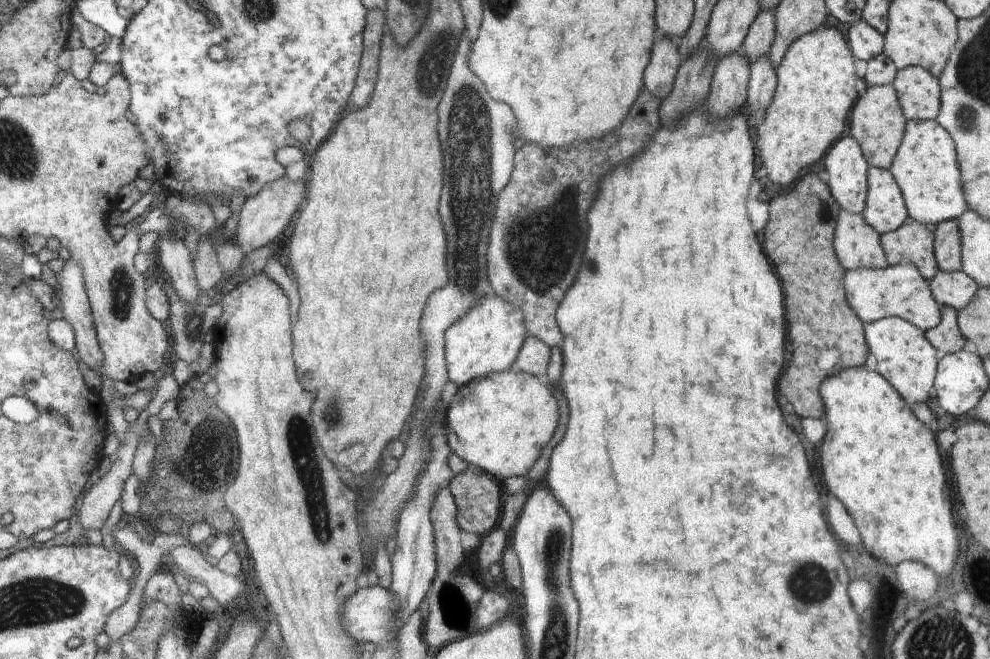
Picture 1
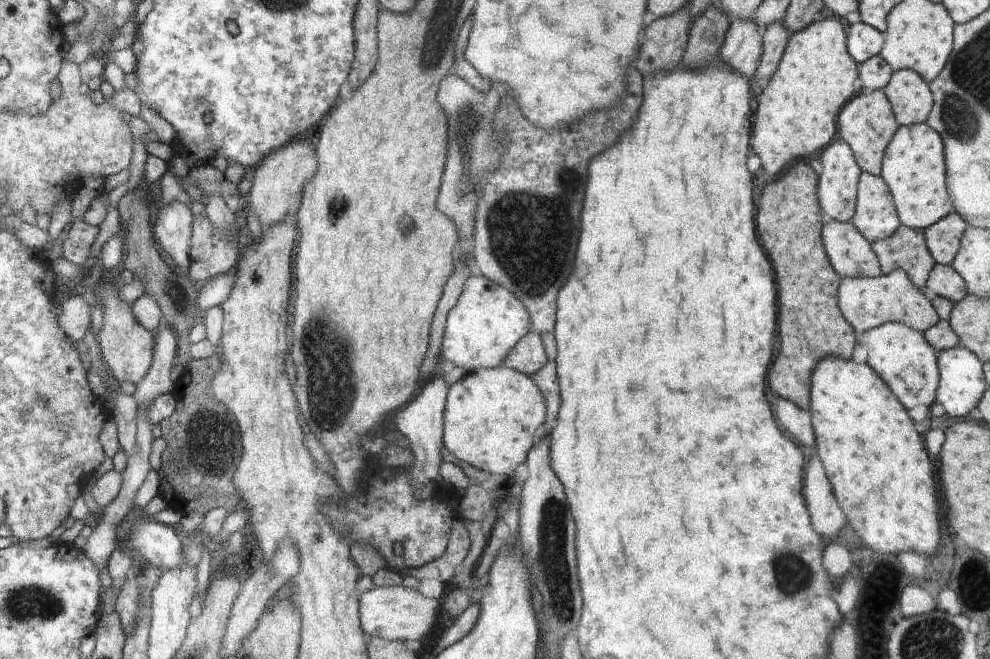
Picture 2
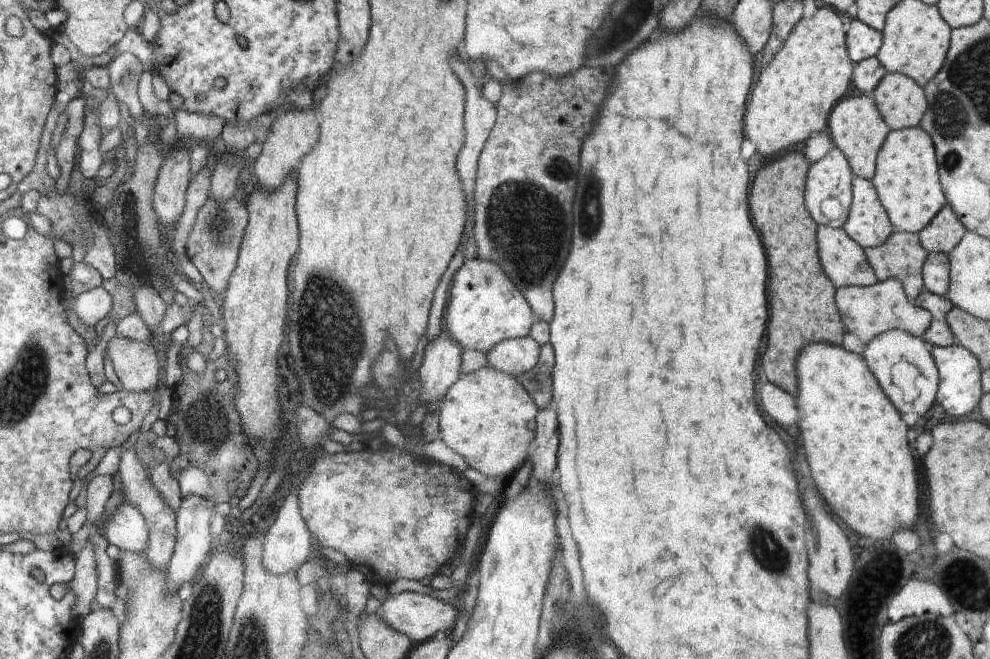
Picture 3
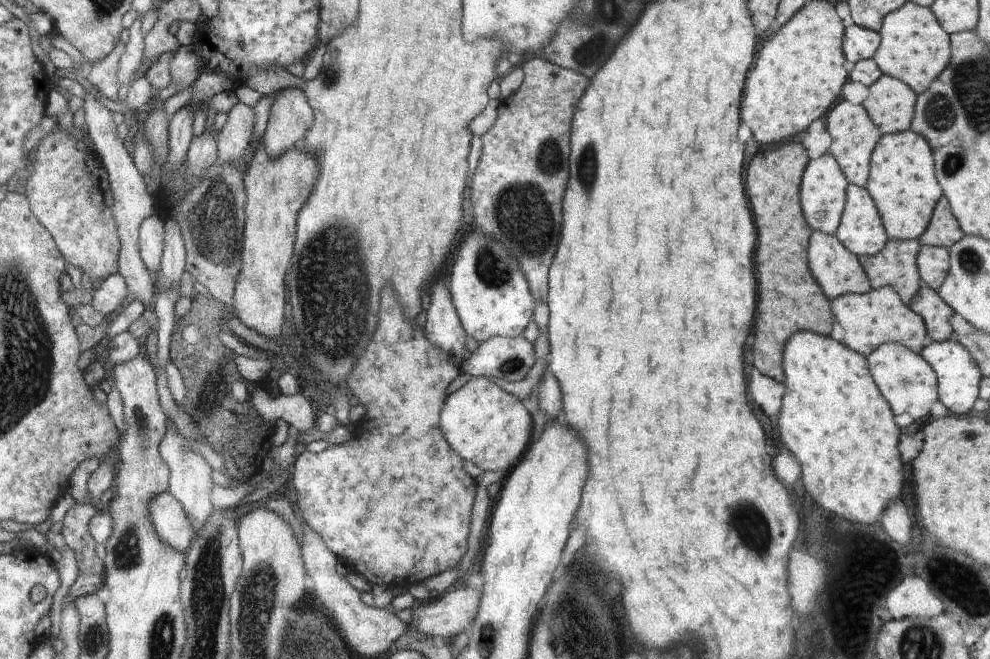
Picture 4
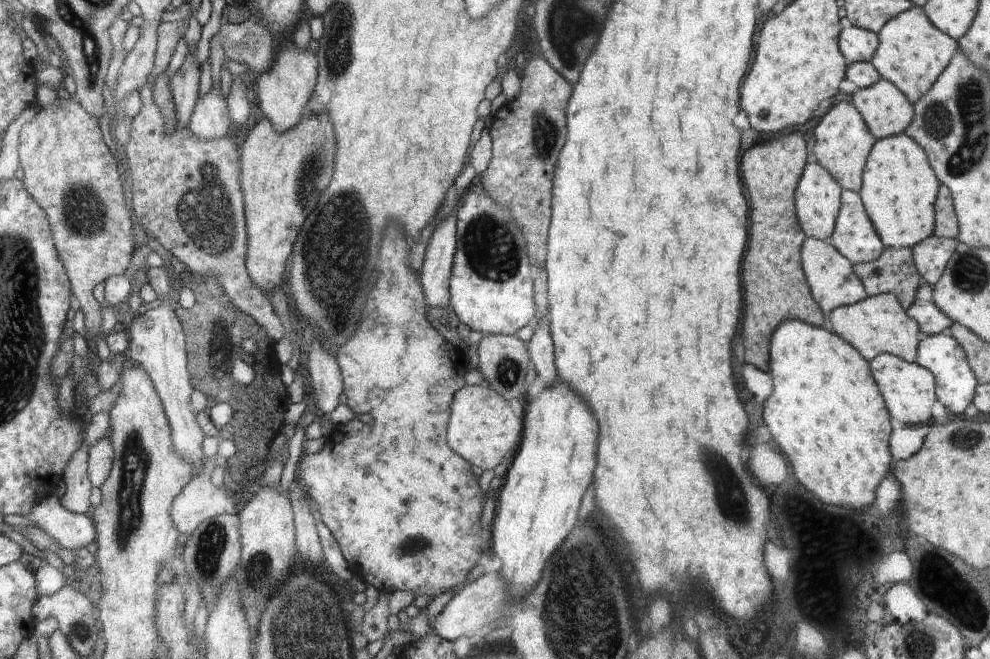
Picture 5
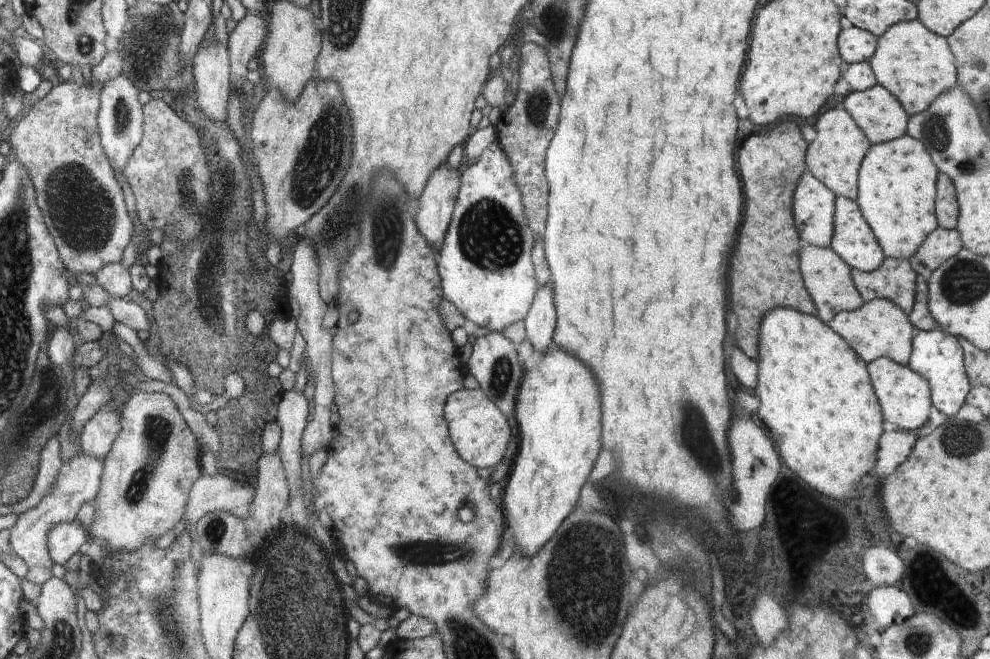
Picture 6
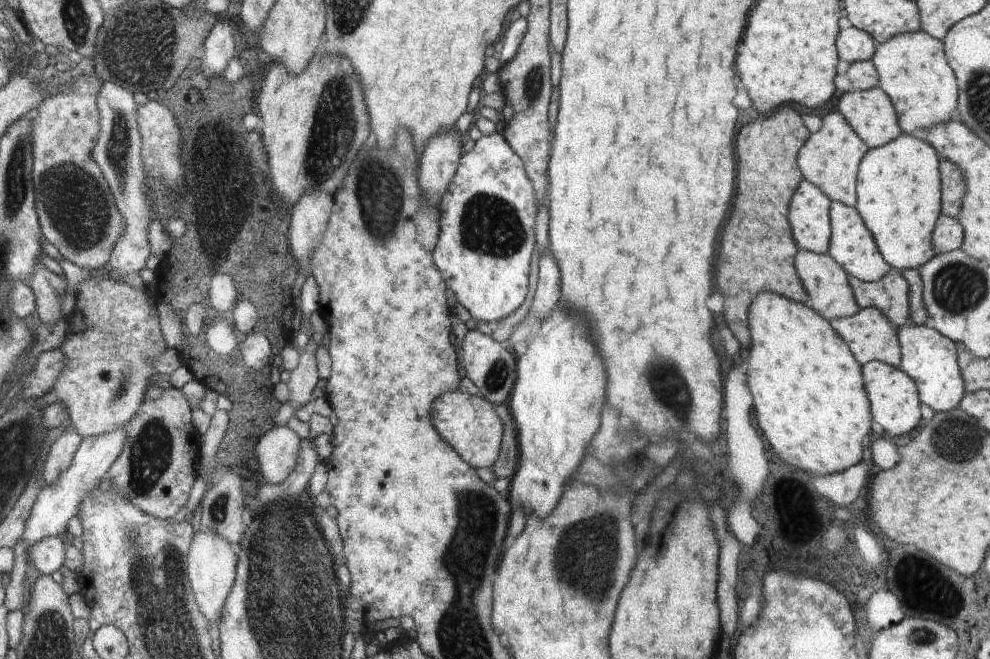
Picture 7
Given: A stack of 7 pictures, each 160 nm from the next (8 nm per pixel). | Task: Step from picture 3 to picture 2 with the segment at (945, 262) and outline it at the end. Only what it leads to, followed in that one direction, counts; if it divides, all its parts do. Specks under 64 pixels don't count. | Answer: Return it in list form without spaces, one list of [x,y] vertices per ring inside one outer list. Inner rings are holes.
[[[935,264],[934,270],[930,272],[926,287],[933,296],[946,298],[954,304],[968,295],[966,282],[951,265]]]

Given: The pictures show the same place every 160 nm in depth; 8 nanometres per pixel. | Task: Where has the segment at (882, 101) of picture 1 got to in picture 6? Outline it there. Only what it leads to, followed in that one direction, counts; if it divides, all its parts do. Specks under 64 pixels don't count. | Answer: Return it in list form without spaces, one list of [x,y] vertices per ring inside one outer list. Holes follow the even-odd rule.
[[[840,106],[826,110],[814,127],[817,136],[810,143],[810,154],[805,154],[808,172],[825,183],[835,195],[855,201],[861,162],[872,148],[872,143],[857,122],[854,122],[853,115]]]

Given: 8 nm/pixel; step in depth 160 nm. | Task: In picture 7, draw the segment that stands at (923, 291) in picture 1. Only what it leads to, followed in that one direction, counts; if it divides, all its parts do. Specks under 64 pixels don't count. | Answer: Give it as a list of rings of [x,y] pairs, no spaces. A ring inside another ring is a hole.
[[[876,306],[860,309],[860,312],[848,318],[837,318],[830,321],[830,324],[844,339],[860,366],[868,364],[870,361],[880,361],[894,368],[899,368],[901,348],[897,337],[898,328],[890,323]]]

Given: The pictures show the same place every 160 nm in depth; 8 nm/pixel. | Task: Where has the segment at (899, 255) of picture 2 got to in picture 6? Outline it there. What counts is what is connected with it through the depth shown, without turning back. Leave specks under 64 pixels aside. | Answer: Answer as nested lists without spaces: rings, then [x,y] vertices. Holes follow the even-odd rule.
[[[885,256],[883,263],[875,271],[867,273],[852,268],[851,275],[865,302],[874,299],[886,299],[898,305],[904,314],[909,315],[912,312],[917,293],[917,274],[908,259],[893,259]]]

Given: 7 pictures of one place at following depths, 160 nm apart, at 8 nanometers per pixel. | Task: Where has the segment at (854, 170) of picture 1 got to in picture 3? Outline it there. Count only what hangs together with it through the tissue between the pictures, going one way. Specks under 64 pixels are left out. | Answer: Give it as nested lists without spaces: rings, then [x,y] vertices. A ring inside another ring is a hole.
[[[834,146],[824,158],[814,162],[806,178],[806,207],[818,227],[825,225],[833,228],[841,228],[849,219],[849,212],[853,202],[853,180],[855,179],[849,160],[842,154],[838,146]],[[835,198],[842,205],[842,216],[838,220],[830,220],[822,213],[822,202]]]

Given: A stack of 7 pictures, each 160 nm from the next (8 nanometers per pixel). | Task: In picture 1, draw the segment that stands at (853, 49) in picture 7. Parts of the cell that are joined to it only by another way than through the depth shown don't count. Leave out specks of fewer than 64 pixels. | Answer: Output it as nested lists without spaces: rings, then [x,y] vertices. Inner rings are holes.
[[[861,20],[857,25],[852,24],[848,34],[851,50],[860,60],[869,61],[882,54],[885,38],[866,21]]]

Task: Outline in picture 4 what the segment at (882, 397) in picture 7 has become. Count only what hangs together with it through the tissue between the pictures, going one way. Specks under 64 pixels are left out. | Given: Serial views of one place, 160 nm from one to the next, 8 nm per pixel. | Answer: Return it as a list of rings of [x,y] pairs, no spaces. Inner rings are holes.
[[[884,343],[869,354],[868,363],[882,396],[895,415],[910,414],[914,420],[920,420],[930,412],[932,404],[939,399],[936,373],[921,353],[912,352],[898,343]]]

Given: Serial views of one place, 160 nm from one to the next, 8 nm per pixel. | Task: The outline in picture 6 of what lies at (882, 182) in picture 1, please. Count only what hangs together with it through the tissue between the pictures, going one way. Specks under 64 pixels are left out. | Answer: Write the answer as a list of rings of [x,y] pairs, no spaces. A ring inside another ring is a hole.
[[[843,196],[837,198],[836,228],[830,248],[851,268],[867,273],[878,269],[885,257],[858,203]]]

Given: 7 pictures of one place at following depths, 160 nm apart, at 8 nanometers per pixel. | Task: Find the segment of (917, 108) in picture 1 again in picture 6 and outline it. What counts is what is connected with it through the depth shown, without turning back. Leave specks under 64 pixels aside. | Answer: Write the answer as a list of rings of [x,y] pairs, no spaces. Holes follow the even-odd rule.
[[[880,84],[865,91],[852,91],[844,97],[841,107],[853,115],[872,145],[890,142],[907,133],[909,114]]]

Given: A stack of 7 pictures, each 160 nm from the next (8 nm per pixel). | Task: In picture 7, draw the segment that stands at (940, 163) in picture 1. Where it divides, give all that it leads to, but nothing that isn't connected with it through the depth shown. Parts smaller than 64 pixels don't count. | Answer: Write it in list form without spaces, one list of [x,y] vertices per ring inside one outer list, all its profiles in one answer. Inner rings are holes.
[[[900,133],[884,146],[868,150],[857,173],[857,205],[855,209],[873,233],[878,250],[884,260],[899,270],[919,269],[935,256],[932,233],[941,215],[941,174],[939,156],[934,147],[922,137]]]

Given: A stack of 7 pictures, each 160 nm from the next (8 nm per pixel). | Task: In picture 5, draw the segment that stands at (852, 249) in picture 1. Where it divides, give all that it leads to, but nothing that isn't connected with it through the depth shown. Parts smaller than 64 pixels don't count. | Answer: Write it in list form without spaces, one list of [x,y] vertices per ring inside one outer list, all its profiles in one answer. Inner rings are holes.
[[[806,238],[805,247],[802,250],[802,259],[805,263],[809,288],[814,299],[817,300],[826,314],[831,314],[832,310],[838,309],[840,306],[865,301],[868,297],[865,284],[858,278],[857,272],[854,271],[854,265],[830,242],[818,238]]]

